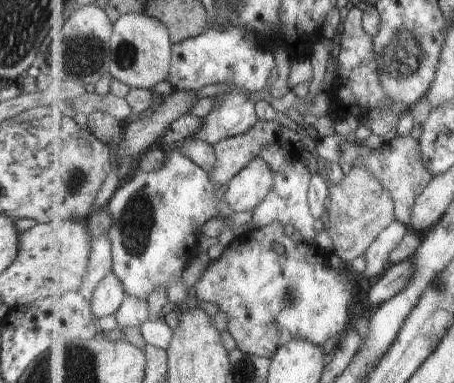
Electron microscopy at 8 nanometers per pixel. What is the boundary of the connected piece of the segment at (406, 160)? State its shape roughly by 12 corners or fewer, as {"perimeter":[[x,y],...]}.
{"perimeter":[[422,139],[385,141],[362,163],[390,189],[410,224],[436,177]]}

